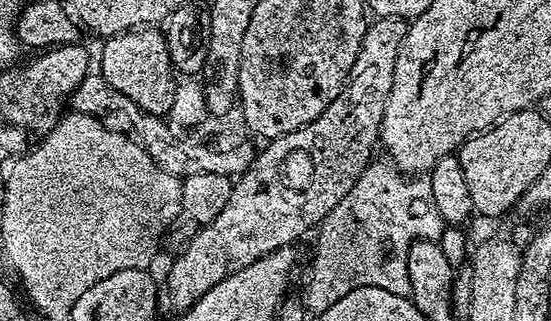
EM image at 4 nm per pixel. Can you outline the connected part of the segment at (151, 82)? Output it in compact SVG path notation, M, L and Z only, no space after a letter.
M144 27L119 33L102 42L103 54L99 57L98 72L103 74L105 83L131 99L145 113L154 117L170 114L177 88L177 74L171 67L169 49L163 42L163 34L158 28Z

